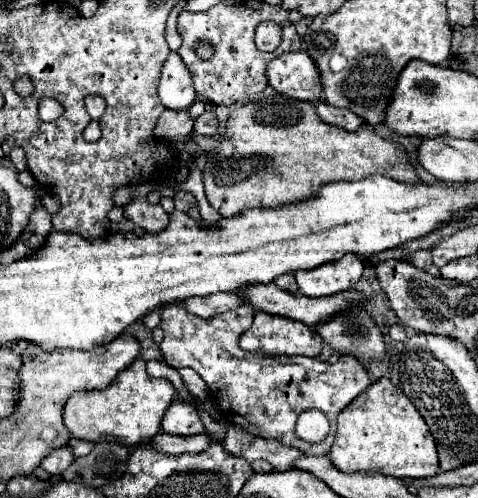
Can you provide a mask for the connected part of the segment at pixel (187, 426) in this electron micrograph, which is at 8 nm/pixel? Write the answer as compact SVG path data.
M174 400L162 418L162 432L166 434L178 434L178 436L192 436L202 434L204 426L194 410L192 404Z

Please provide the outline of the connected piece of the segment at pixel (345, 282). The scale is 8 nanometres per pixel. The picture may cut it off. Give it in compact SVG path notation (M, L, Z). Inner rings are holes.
M346 254L336 264L324 264L312 272L296 272L298 288L304 296L332 296L344 290L352 290L360 280L364 262L358 256Z

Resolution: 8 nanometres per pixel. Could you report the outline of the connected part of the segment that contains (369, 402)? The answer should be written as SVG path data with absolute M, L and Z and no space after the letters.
M388 378L370 384L338 416L338 434L330 450L332 464L342 472L380 472L400 480L432 478L440 472L436 442L416 406Z

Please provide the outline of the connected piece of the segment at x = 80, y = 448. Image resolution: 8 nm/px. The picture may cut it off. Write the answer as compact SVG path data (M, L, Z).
M70 438L70 440L68 440L68 446L72 448L74 458L86 456L86 454L92 450L92 442L88 442L88 440L78 440L78 438Z

